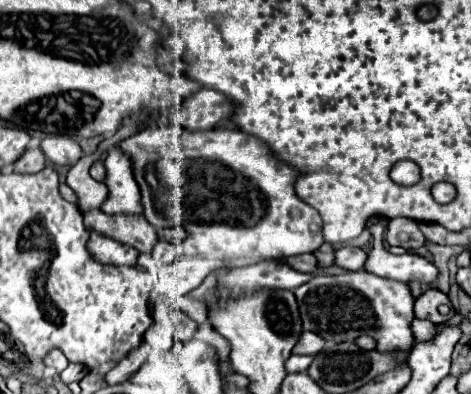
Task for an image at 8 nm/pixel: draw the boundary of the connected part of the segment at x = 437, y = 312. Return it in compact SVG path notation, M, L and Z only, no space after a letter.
M430 288L422 296L416 298L414 314L416 314L416 318L424 318L434 324L444 324L446 320L450 320L454 316L454 308L444 292Z

